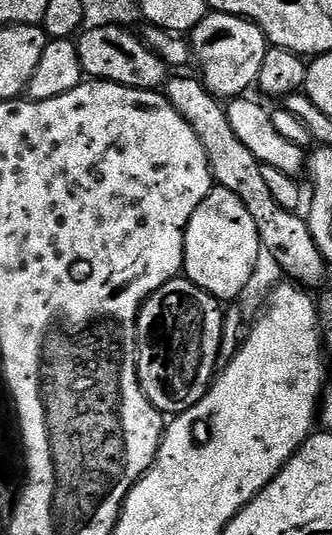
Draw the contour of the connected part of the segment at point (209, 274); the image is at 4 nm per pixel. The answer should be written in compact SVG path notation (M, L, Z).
M218 186L197 206L185 234L183 272L186 279L220 302L235 302L251 284L251 275L259 264L261 245L257 226L237 194Z

